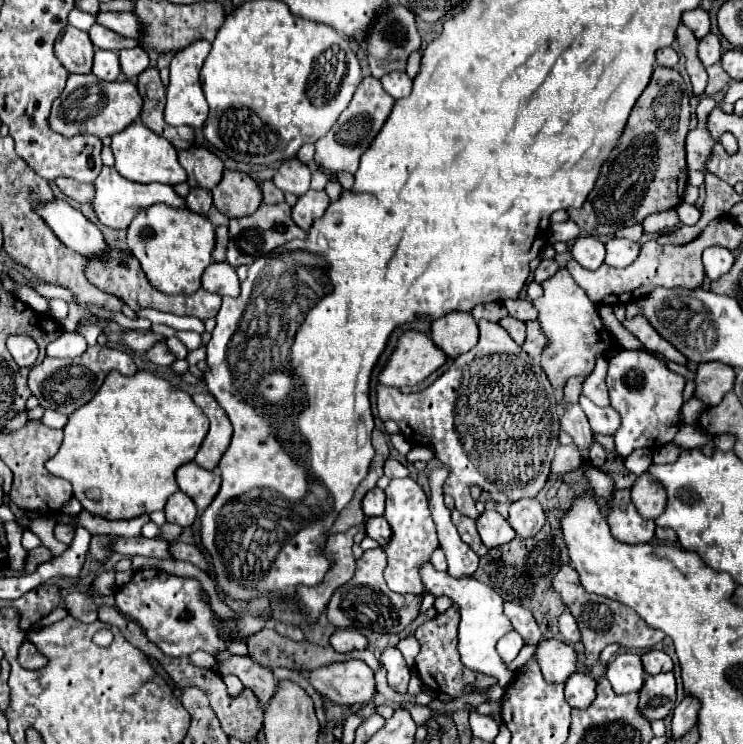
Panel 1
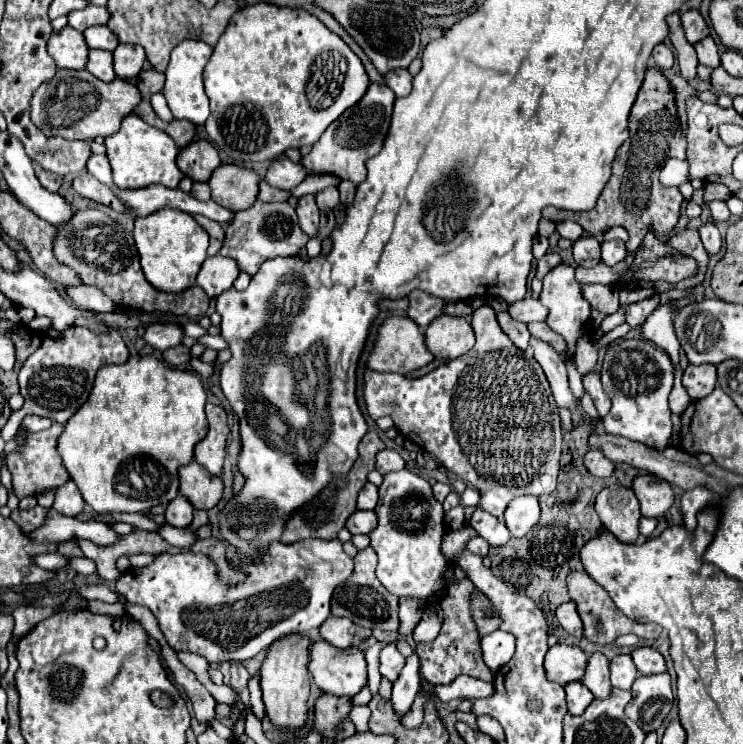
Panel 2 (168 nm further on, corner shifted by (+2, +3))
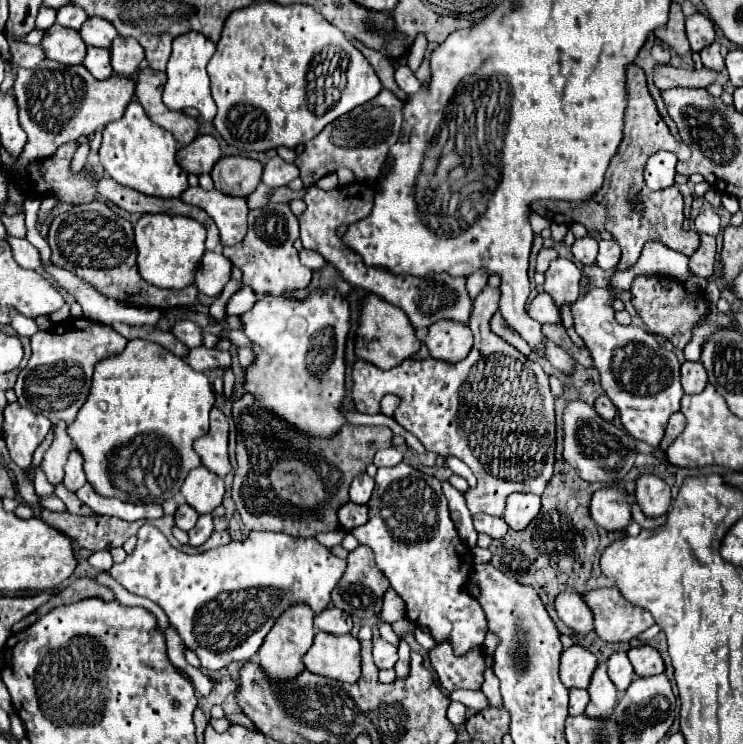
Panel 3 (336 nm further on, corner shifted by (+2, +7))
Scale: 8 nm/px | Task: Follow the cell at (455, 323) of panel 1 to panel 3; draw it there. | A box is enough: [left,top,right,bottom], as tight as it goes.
[425,320,473,362]

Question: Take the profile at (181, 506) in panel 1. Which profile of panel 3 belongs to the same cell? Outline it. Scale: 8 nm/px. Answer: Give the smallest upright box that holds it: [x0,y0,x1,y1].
[175,504,199,532]

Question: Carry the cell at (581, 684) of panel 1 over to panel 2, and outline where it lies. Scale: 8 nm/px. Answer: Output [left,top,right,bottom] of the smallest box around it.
[565,682,593,716]

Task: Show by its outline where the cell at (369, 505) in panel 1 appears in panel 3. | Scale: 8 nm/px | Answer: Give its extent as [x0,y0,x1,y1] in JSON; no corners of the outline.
[349,472,373,504]

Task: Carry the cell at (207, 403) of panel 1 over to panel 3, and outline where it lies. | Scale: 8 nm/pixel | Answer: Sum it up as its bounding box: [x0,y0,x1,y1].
[193,408,231,478]

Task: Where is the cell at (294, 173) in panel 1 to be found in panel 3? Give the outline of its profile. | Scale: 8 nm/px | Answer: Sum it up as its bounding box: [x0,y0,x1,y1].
[261,156,299,188]

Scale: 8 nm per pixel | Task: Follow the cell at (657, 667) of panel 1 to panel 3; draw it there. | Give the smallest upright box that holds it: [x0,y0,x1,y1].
[627,646,665,676]

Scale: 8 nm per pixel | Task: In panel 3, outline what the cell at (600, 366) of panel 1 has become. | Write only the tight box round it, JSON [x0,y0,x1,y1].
[595,394,617,420]

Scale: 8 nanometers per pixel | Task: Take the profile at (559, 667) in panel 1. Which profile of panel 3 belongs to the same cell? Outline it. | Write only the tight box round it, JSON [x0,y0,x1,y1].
[561,644,599,688]

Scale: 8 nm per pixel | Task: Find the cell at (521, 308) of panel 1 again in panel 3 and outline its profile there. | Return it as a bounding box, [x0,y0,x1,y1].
[529,294,561,324]

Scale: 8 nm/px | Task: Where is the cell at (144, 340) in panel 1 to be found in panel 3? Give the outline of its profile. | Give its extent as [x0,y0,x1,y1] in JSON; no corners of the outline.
[171,320,203,348]

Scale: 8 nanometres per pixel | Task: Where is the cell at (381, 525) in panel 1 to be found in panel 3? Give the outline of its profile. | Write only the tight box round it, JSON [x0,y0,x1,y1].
[337,502,367,530]

